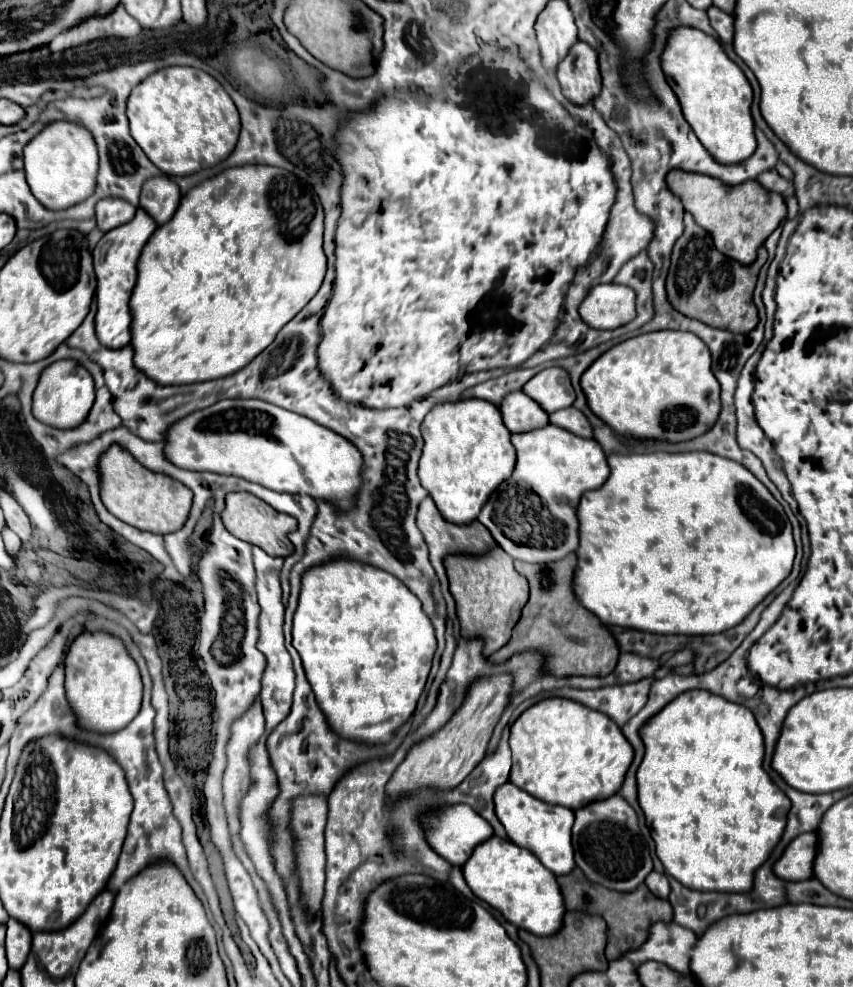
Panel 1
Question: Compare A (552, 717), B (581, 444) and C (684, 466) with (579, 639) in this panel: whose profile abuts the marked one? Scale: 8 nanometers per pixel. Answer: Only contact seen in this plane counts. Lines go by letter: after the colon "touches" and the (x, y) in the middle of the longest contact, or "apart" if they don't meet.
A: apart
B: touches (544, 562)
C: touches (578, 598)

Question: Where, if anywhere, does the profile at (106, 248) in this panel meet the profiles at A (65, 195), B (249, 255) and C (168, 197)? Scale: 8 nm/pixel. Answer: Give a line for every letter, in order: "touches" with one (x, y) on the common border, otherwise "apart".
A: apart
B: touches (135, 283)
C: touches (148, 216)

